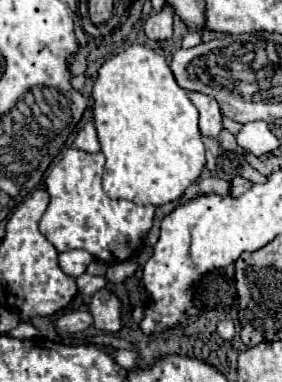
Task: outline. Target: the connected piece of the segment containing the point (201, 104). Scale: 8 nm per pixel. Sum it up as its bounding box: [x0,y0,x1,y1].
[188,91,222,137]

